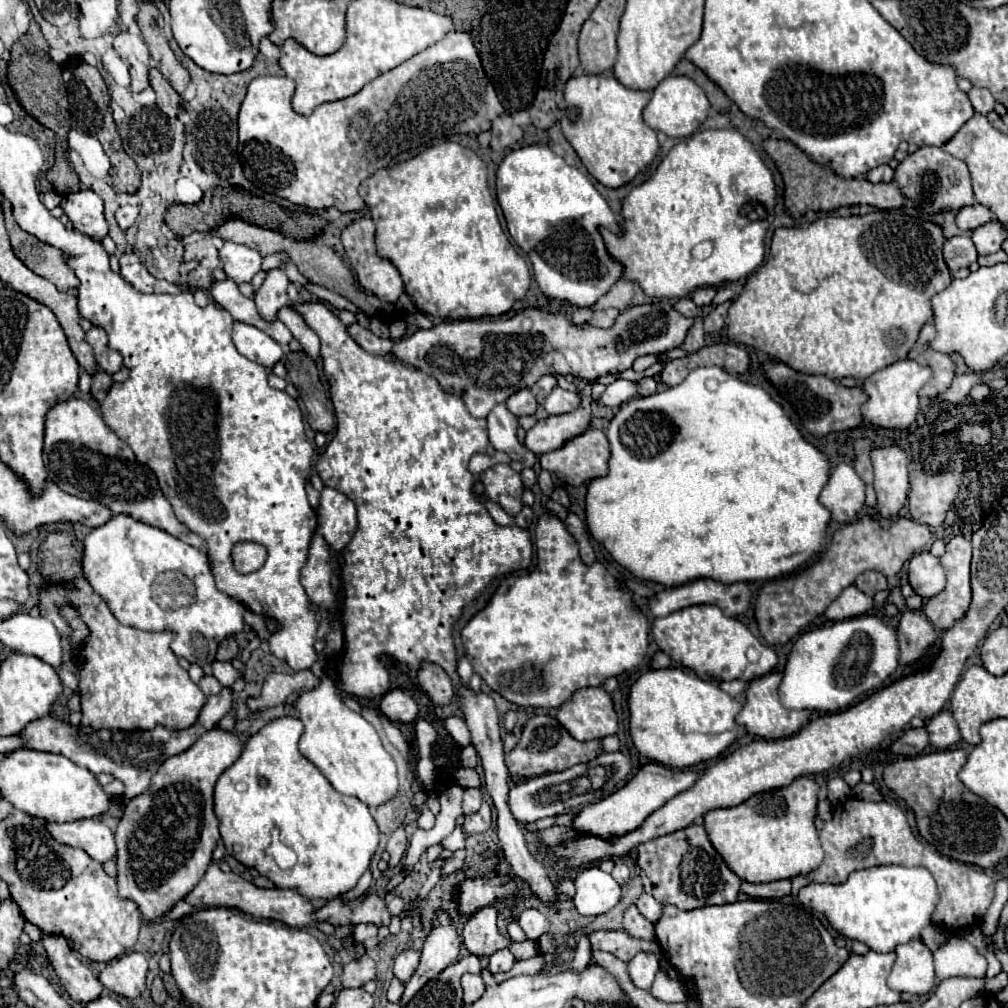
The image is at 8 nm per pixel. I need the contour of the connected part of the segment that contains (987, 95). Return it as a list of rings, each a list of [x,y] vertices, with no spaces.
[[[971,88],[969,90],[969,100],[979,114],[989,114],[995,108],[995,98],[987,88]]]

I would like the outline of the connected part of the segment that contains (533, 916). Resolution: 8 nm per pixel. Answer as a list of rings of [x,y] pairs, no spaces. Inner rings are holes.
[[[531,908],[531,910],[525,910],[525,912],[519,916],[517,922],[519,922],[519,926],[523,928],[527,940],[537,940],[539,934],[543,934],[543,932],[549,930],[547,918],[545,918],[539,910],[533,910],[533,908]]]

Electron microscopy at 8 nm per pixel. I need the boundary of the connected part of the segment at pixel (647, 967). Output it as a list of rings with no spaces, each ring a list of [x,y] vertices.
[[[639,952],[631,962],[629,962],[629,976],[633,980],[633,984],[641,990],[649,990],[655,974],[659,970],[659,962],[653,954],[647,952]]]

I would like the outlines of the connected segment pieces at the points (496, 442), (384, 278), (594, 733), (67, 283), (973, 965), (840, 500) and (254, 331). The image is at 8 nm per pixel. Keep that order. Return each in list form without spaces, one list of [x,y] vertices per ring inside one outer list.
[[[503,402],[491,410],[491,414],[487,416],[487,424],[489,424],[489,440],[495,450],[507,452],[511,456],[511,460],[519,460],[527,468],[535,466],[535,462],[537,462],[535,454],[531,450],[527,450],[525,446],[521,446],[515,436],[517,418],[507,410],[507,406]]]
[[[361,218],[361,220],[351,222],[343,230],[341,242],[345,246],[345,252],[347,252],[349,260],[351,260],[351,266],[355,270],[361,286],[367,288],[367,290],[371,290],[383,302],[397,302],[397,298],[403,294],[405,286],[403,286],[399,270],[389,260],[385,260],[385,258],[381,258],[377,254],[377,248],[375,248],[375,222],[371,218]]]
[[[603,686],[575,692],[573,698],[557,710],[557,718],[575,740],[605,738],[619,730],[611,692]]]
[[[7,204],[3,206],[3,214],[5,214],[5,228],[9,232],[13,252],[29,270],[53,282],[61,292],[79,286],[79,280],[75,278],[73,270],[63,262],[59,250],[39,242],[37,238],[31,238],[31,234],[27,234],[25,230],[19,230],[19,226],[15,226],[11,208]]]
[[[949,938],[935,950],[935,974],[939,980],[949,976],[983,976],[987,960],[963,938]]]
[[[839,464],[833,472],[831,478],[827,482],[827,486],[823,488],[819,500],[823,502],[823,506],[827,506],[831,510],[831,518],[837,522],[851,522],[857,512],[863,508],[865,504],[865,482],[857,476],[855,468],[849,464]]]
[[[235,322],[233,344],[239,350],[239,354],[267,368],[271,368],[283,358],[283,348],[269,334],[245,322]]]

